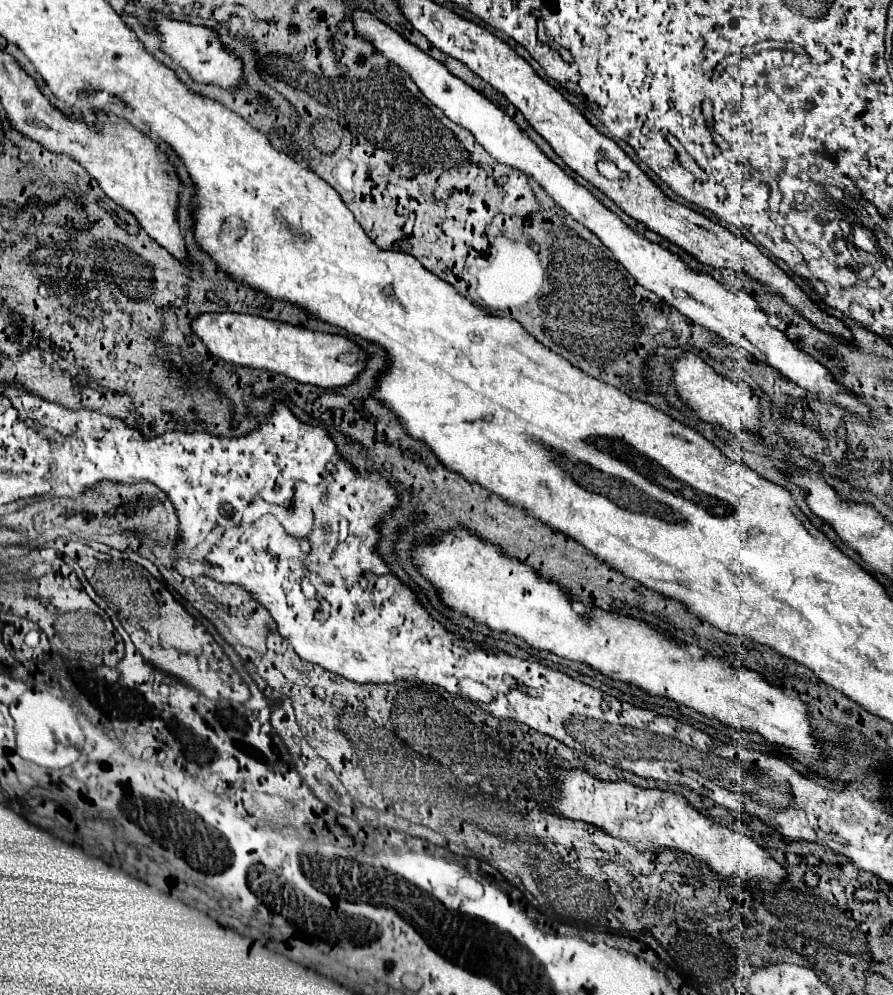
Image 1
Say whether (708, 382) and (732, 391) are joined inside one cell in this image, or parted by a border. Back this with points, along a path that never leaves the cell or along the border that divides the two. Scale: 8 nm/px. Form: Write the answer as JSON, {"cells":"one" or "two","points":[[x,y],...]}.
{"cells":"one","points":[[706,391]]}

